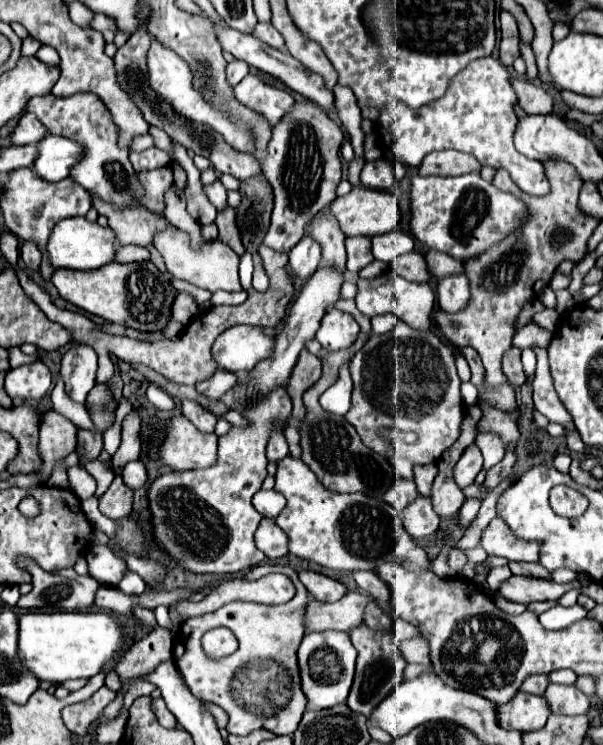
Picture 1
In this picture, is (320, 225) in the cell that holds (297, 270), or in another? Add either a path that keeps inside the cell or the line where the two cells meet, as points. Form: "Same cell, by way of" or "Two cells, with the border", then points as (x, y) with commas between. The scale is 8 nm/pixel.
Two cells, with the border (307, 234), (310, 234), (321, 245), (322, 258), (319, 262), (318, 268)

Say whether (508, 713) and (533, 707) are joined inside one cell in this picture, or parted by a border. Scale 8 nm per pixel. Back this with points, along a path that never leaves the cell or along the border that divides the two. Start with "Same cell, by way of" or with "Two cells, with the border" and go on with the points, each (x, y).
Same cell, by way of (521, 708)

